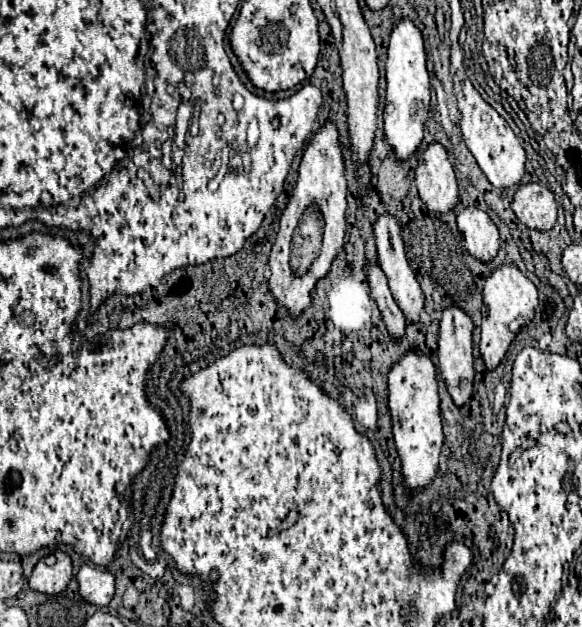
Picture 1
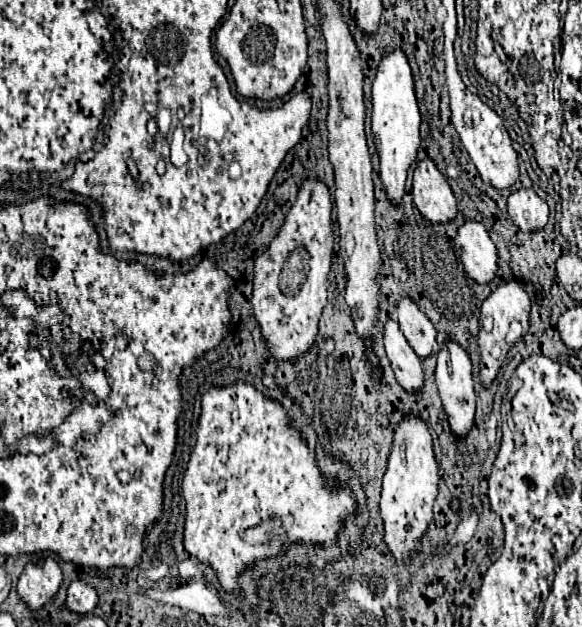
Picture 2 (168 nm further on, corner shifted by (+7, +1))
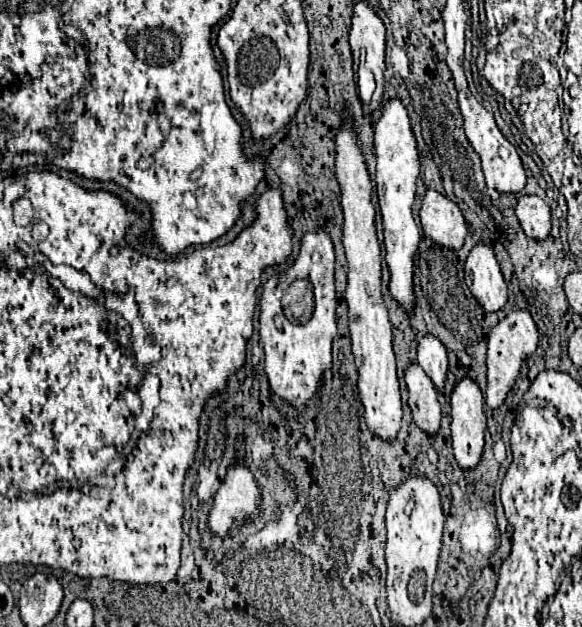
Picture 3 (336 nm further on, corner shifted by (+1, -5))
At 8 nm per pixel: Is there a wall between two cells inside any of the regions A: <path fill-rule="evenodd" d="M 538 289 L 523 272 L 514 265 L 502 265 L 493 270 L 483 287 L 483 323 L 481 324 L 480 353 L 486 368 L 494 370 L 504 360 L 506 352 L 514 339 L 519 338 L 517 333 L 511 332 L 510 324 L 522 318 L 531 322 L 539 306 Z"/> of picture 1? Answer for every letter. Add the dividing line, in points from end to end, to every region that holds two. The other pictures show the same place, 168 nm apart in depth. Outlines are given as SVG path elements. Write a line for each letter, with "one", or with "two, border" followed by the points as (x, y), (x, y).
A: one

